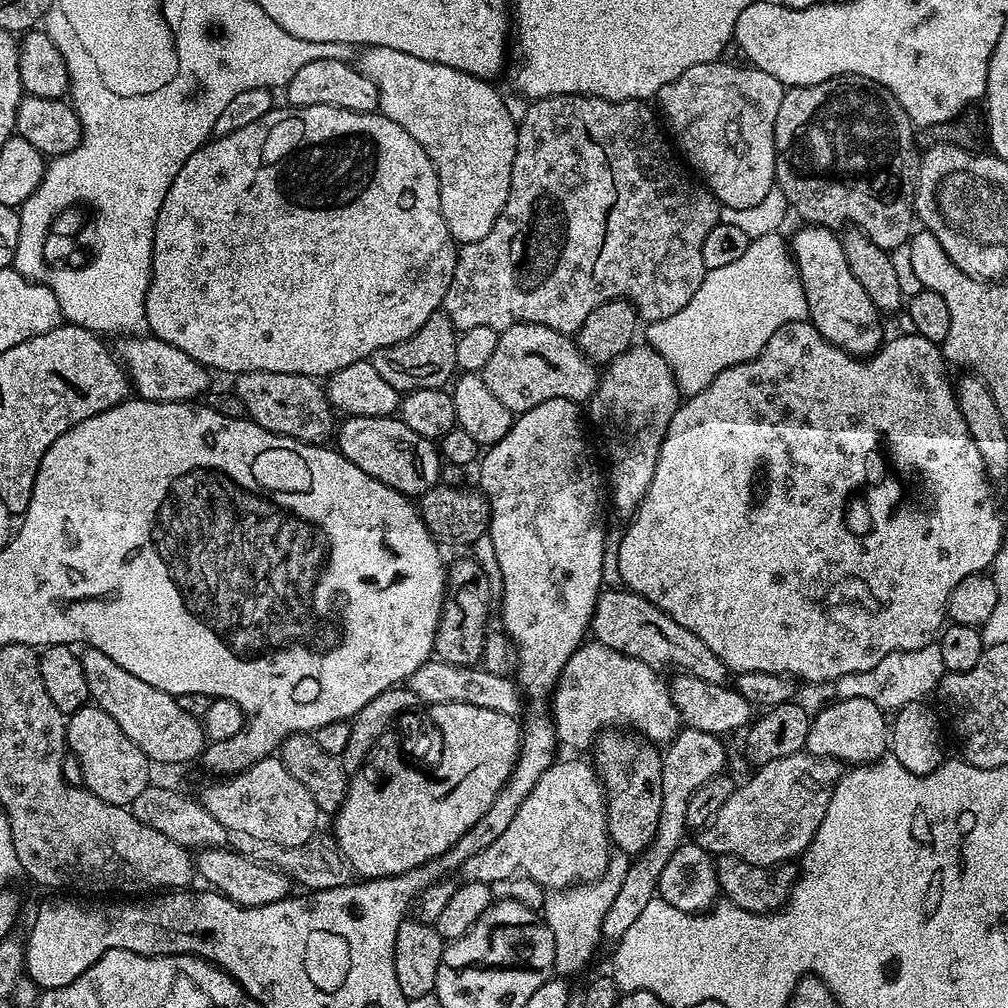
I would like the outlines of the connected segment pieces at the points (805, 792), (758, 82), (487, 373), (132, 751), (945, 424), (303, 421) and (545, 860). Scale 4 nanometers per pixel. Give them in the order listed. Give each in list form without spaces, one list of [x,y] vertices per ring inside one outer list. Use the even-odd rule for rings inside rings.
[[[797,754],[795,756],[783,756],[778,758],[774,762],[769,764],[761,764],[755,769],[756,772],[752,776],[752,780],[748,780],[745,784],[741,783],[730,794],[730,798],[726,798],[726,803],[723,804],[722,810],[718,810],[718,814],[713,820],[709,822],[707,826],[699,829],[695,833],[694,840],[702,846],[702,850],[712,853],[713,857],[717,856],[737,856],[742,858],[742,862],[750,862],[754,866],[762,866],[763,868],[772,868],[773,866],[784,866],[789,862],[795,861],[797,858],[803,857],[804,851],[810,846],[810,842],[814,838],[814,834],[818,830],[818,826],[822,822],[822,818],[826,818],[826,810],[828,809],[827,803],[820,802],[815,804],[814,801],[808,800],[808,796],[821,796],[821,798],[827,797],[830,792],[830,784],[827,784],[824,779],[831,774],[832,768],[834,768],[833,761],[822,756],[810,756],[807,754]]]
[[[727,63],[724,84],[708,84],[708,80],[700,80],[700,68],[690,66],[674,82],[662,86],[658,93],[658,112],[666,128],[668,123],[667,131],[670,136],[672,131],[671,139],[674,144],[676,139],[675,147],[682,156],[684,151],[687,167],[715,196],[716,203],[725,208],[747,210],[762,202],[774,188],[774,126],[786,88],[770,74],[738,67]]]
[[[515,324],[503,329],[498,338],[498,346],[494,350],[494,358],[486,362],[482,373],[486,382],[486,390],[509,408],[513,414],[526,410],[534,410],[534,406],[542,406],[542,402],[550,402],[550,398],[566,398],[577,402],[587,402],[596,393],[598,368],[581,352],[571,335],[554,330],[541,324]]]
[[[89,702],[84,707],[71,713],[66,720],[68,735],[66,737],[67,751],[78,758],[78,766],[82,766],[83,787],[87,788],[102,802],[131,806],[134,798],[142,794],[142,790],[150,787],[148,768],[150,761],[126,734],[122,734],[122,726],[106,714],[106,710]]]
[[[808,320],[790,322],[786,326],[774,330],[770,342],[766,342],[766,346],[754,359],[722,370],[718,374],[718,378],[714,378],[714,382],[710,382],[710,386],[706,386],[706,390],[702,390],[696,396],[687,397],[676,409],[660,447],[654,478],[650,482],[650,490],[645,494],[644,501],[640,503],[639,508],[631,517],[632,525],[628,529],[623,529],[618,544],[618,568],[621,570],[623,587],[627,588],[629,592],[637,592],[642,598],[646,598],[651,604],[658,606],[667,616],[674,618],[674,622],[678,622],[678,626],[686,626],[686,630],[698,634],[698,638],[702,638],[702,642],[706,642],[706,646],[710,646],[710,650],[714,650],[714,654],[718,654],[726,667],[736,674],[752,671],[773,672],[778,676],[795,678],[797,681],[809,680],[812,684],[826,682],[828,684],[843,675],[858,674],[859,671],[870,670],[888,654],[894,654],[896,651],[918,650],[926,644],[933,643],[934,637],[945,627],[948,603],[954,586],[958,586],[958,582],[962,582],[962,578],[966,578],[970,574],[991,569],[994,558],[1006,538],[1004,520],[1000,517],[1000,508],[996,505],[995,498],[992,497],[993,485],[982,466],[982,454],[978,452],[978,446],[974,446],[974,438],[970,438],[970,430],[966,430],[966,422],[962,418],[960,407],[956,401],[953,381],[951,379],[948,381],[948,372],[944,367],[946,367],[946,361],[941,345],[918,335],[904,336],[888,343],[881,343],[880,351],[872,353],[867,358],[861,358],[851,356],[849,352],[844,352],[830,341],[824,340],[822,334],[818,334],[816,327]]]
[[[241,372],[235,377],[234,391],[238,398],[245,404],[247,419],[252,420],[258,426],[262,426],[271,432],[277,432],[280,436],[289,436],[295,440],[301,440],[303,444],[324,444],[333,435],[334,409],[328,402],[327,391],[320,388],[315,379],[310,376],[298,374],[286,374],[285,372]]]
[[[562,760],[552,763],[546,774],[538,778],[534,790],[530,790],[526,802],[518,806],[518,814],[514,814],[505,832],[495,842],[490,842],[486,850],[474,854],[474,858],[466,858],[466,862],[458,869],[459,875],[464,875],[465,881],[496,886],[499,880],[508,880],[515,872],[521,872],[534,883],[541,884],[544,890],[559,890],[597,880],[604,873],[610,855],[610,841],[608,801],[604,794],[604,785],[600,782],[600,774],[589,761],[587,764],[584,760]]]

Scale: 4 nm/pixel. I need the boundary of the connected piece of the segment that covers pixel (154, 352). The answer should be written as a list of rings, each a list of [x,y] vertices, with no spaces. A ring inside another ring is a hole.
[[[128,334],[114,344],[114,352],[128,374],[135,395],[142,400],[165,400],[171,404],[192,402],[209,391],[209,369],[190,354],[182,354],[178,346],[170,346],[151,334]]]

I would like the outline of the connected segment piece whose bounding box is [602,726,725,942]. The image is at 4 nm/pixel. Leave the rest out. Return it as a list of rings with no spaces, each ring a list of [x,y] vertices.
[[[684,726],[663,749],[662,814],[658,814],[658,830],[646,851],[629,863],[626,878],[622,878],[622,886],[618,886],[618,895],[610,904],[610,910],[606,910],[602,933],[605,941],[620,940],[622,934],[626,934],[626,930],[630,930],[630,926],[637,920],[638,914],[642,914],[646,902],[657,899],[662,866],[666,866],[666,862],[670,862],[670,854],[674,854],[674,850],[678,850],[678,846],[685,843],[684,832],[688,828],[686,806],[694,790],[698,790],[702,782],[710,782],[710,778],[725,771],[724,742],[721,737],[706,730],[694,730]]]

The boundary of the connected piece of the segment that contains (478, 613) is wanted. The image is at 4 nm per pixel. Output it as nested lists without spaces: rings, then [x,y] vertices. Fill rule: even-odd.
[[[472,558],[467,560],[451,561],[450,567],[446,572],[446,592],[444,598],[444,608],[440,612],[440,621],[438,622],[438,630],[434,640],[434,652],[441,660],[445,660],[447,664],[454,666],[462,666],[470,668],[479,665],[484,658],[484,640],[489,634],[488,617],[490,615],[490,607],[494,604],[491,596],[490,585],[487,576],[480,568],[480,565]]]

